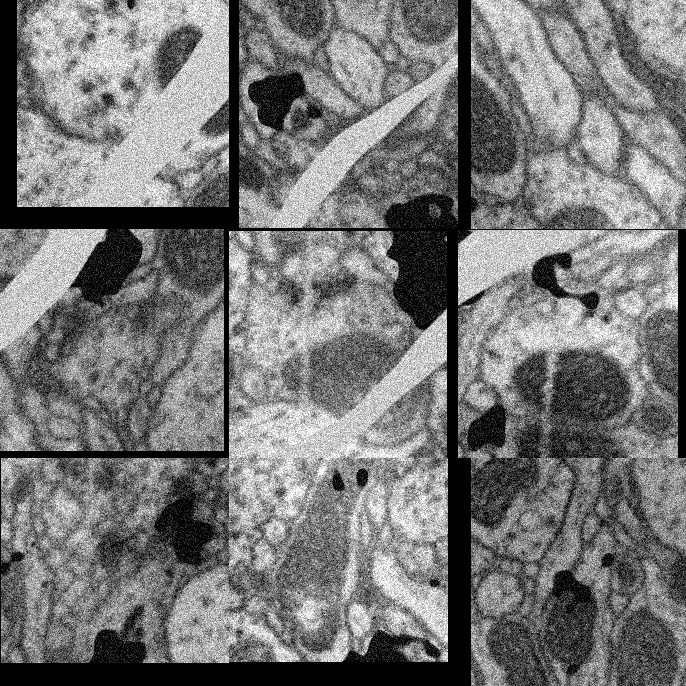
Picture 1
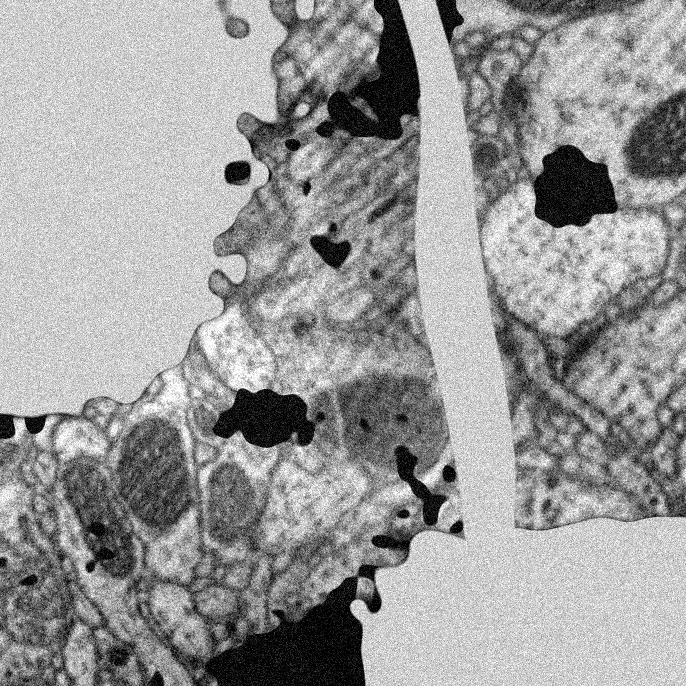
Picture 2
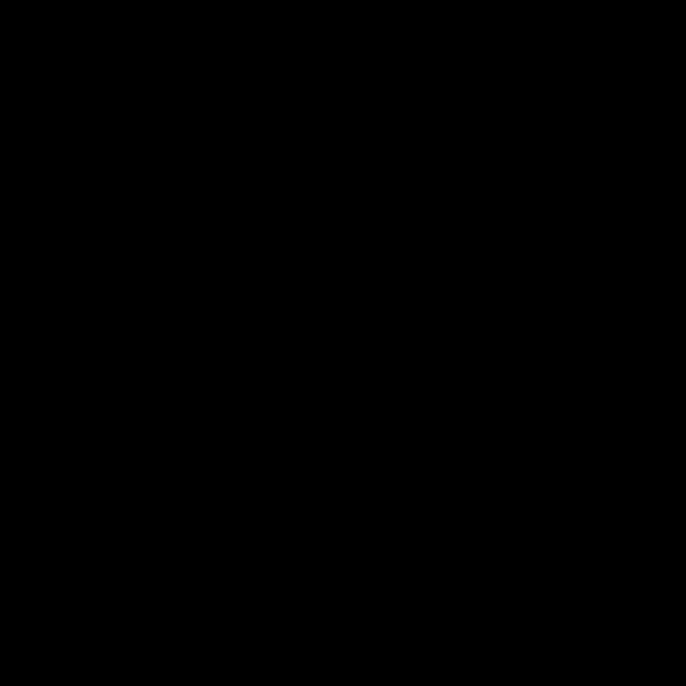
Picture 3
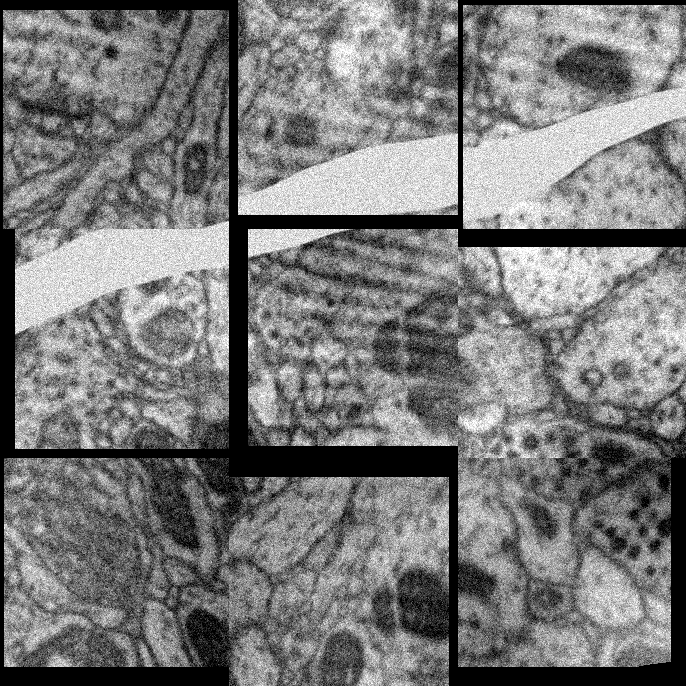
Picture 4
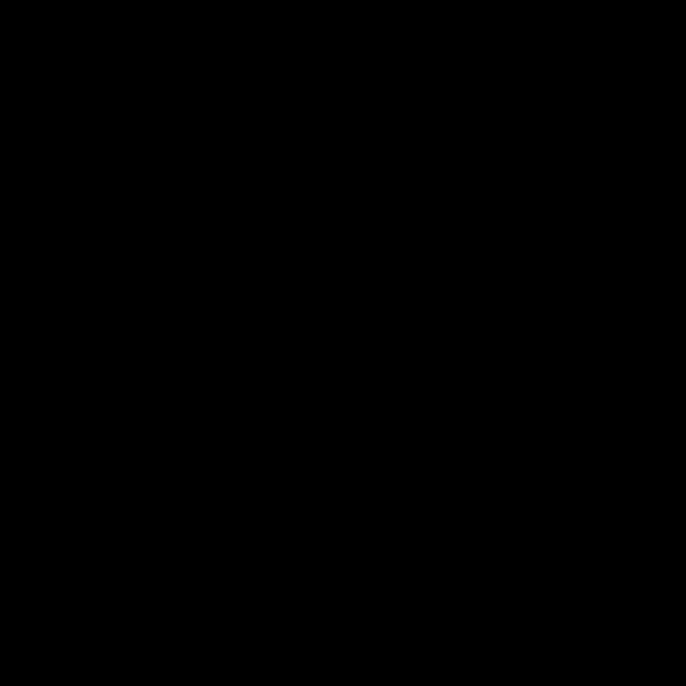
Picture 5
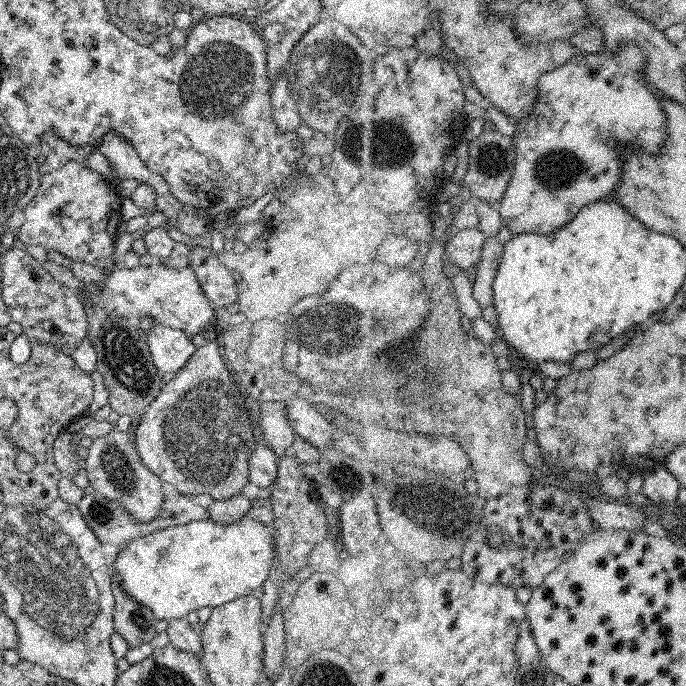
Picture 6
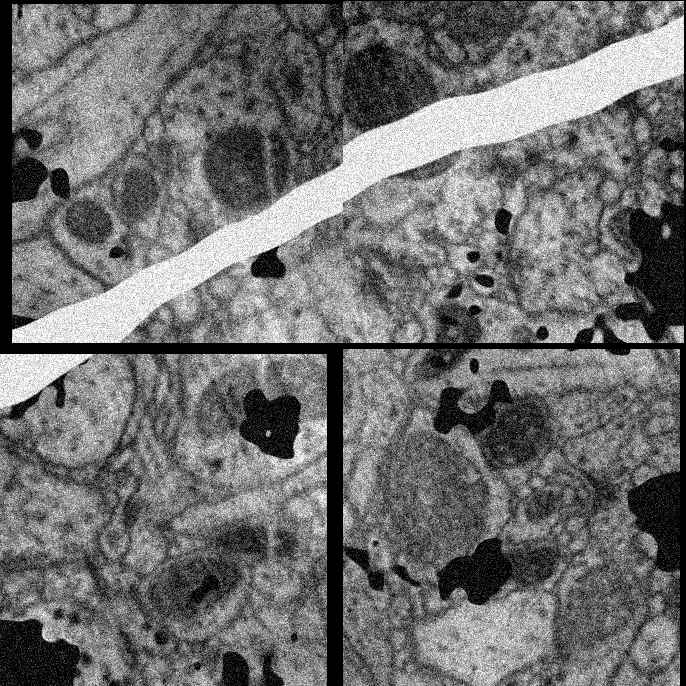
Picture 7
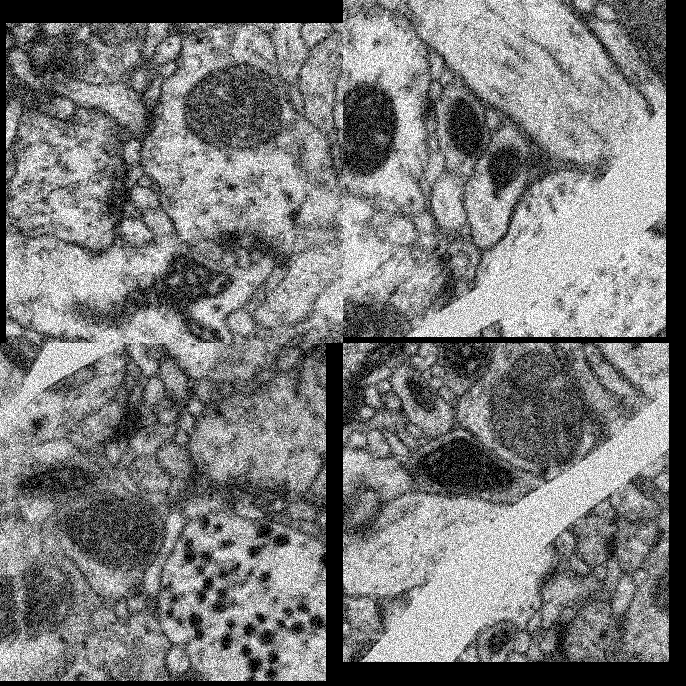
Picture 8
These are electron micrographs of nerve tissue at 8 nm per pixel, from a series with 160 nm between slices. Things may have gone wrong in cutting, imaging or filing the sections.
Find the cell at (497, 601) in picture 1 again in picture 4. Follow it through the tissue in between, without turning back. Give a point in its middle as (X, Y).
(177, 419)

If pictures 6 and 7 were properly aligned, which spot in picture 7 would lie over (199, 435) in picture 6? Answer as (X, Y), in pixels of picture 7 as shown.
(452, 495)

